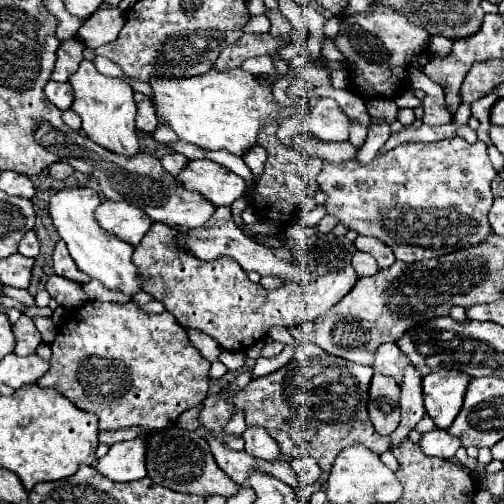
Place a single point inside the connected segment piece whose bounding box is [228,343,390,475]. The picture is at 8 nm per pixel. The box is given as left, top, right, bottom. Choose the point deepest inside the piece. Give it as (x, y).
(317, 404)

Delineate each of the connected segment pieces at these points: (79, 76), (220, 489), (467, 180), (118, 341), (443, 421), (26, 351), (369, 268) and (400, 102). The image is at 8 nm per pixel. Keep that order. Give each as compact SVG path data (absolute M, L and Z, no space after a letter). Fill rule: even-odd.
M82 61L80 69L70 77L70 85L74 89L74 105L72 111L82 119L82 131L94 143L106 147L108 151L120 153L124 157L134 157L140 153L138 137L136 137L136 103L132 99L134 91L128 83L100 75L90 61Z
M170 427L164 431L156 431L150 435L148 441L148 453L146 453L146 465L148 465L148 475L154 479L158 485L168 487L172 491L180 493L192 493L200 497L210 497L210 495L222 495L222 497L232 497L240 489L238 483L234 483L214 461L210 447L206 439L202 437L200 431L186 431L180 427Z
M462 137L442 139L434 143L404 143L362 165L356 159L350 163L326 163L318 175L318 187L326 195L326 209L338 217L348 229L370 235L384 241L404 263L416 263L418 259L432 259L454 249L466 249L484 241L492 227L488 223L488 211L492 207L490 183L496 171L488 159L488 147L482 141L468 143Z
M86 301L84 307L68 313L66 323L58 329L58 335L50 347L52 367L38 381L38 385L42 389L56 389L78 409L98 415L100 429L162 429L174 425L180 413L196 407L208 395L210 361L200 355L200 351L190 343L188 331L178 325L174 315L168 311L146 315L132 301L126 305Z
M434 371L424 375L424 407L440 429L448 429L456 419L470 379L462 371Z
M22 315L14 325L14 339L16 339L16 347L14 353L16 355L32 355L36 351L36 347L42 343L42 337L34 325L34 321L26 315Z
M360 251L352 259L352 267L354 267L354 271L356 271L358 277L362 277L362 275L374 275L380 269L378 263L376 263L376 259L372 255L360 253Z
M407 89L400 93L394 99L398 108L416 108L421 106L421 100L419 100L413 93L413 90Z

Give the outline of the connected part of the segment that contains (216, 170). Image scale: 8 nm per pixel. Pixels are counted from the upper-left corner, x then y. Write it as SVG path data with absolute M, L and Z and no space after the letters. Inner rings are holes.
M210 159L188 161L188 165L178 173L176 179L178 183L182 183L182 187L200 193L216 207L230 207L246 191L244 179Z

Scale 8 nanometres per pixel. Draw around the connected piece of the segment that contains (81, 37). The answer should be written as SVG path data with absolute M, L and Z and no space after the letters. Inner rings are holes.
M98 9L88 23L84 23L78 31L78 41L82 41L86 47L100 47L118 37L118 33L124 27L124 11L120 9Z

